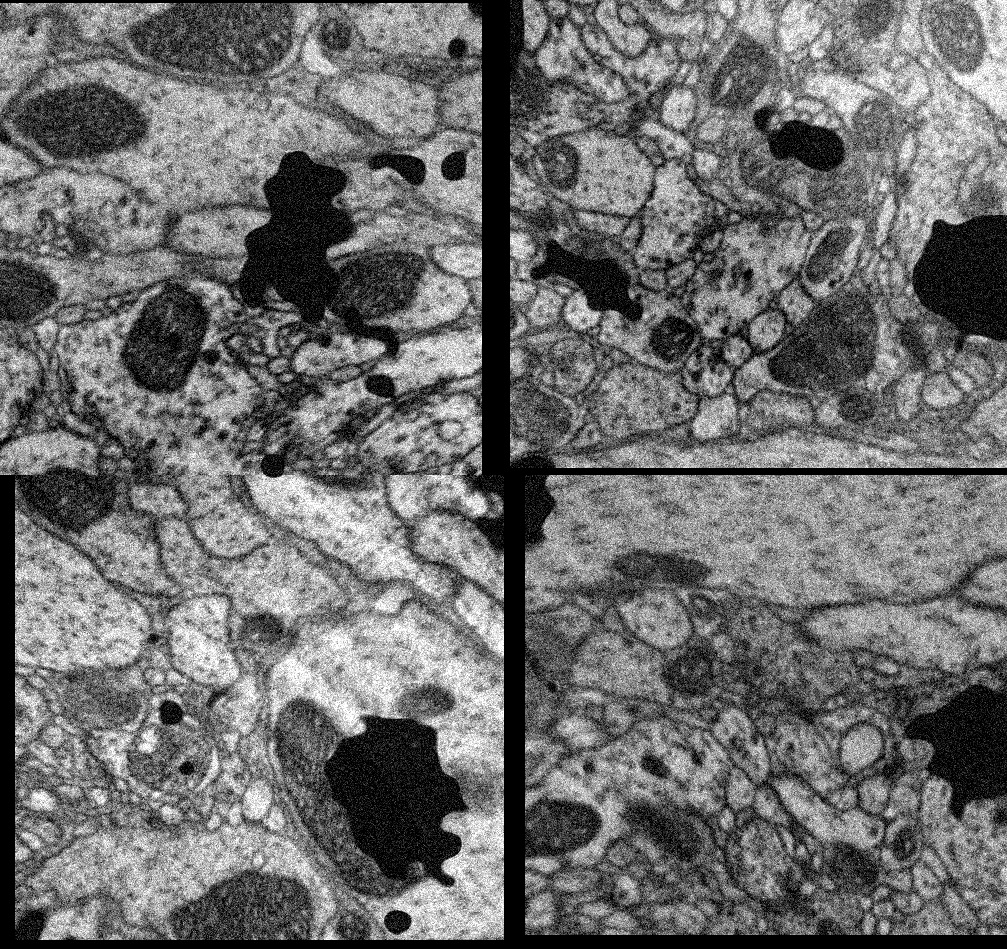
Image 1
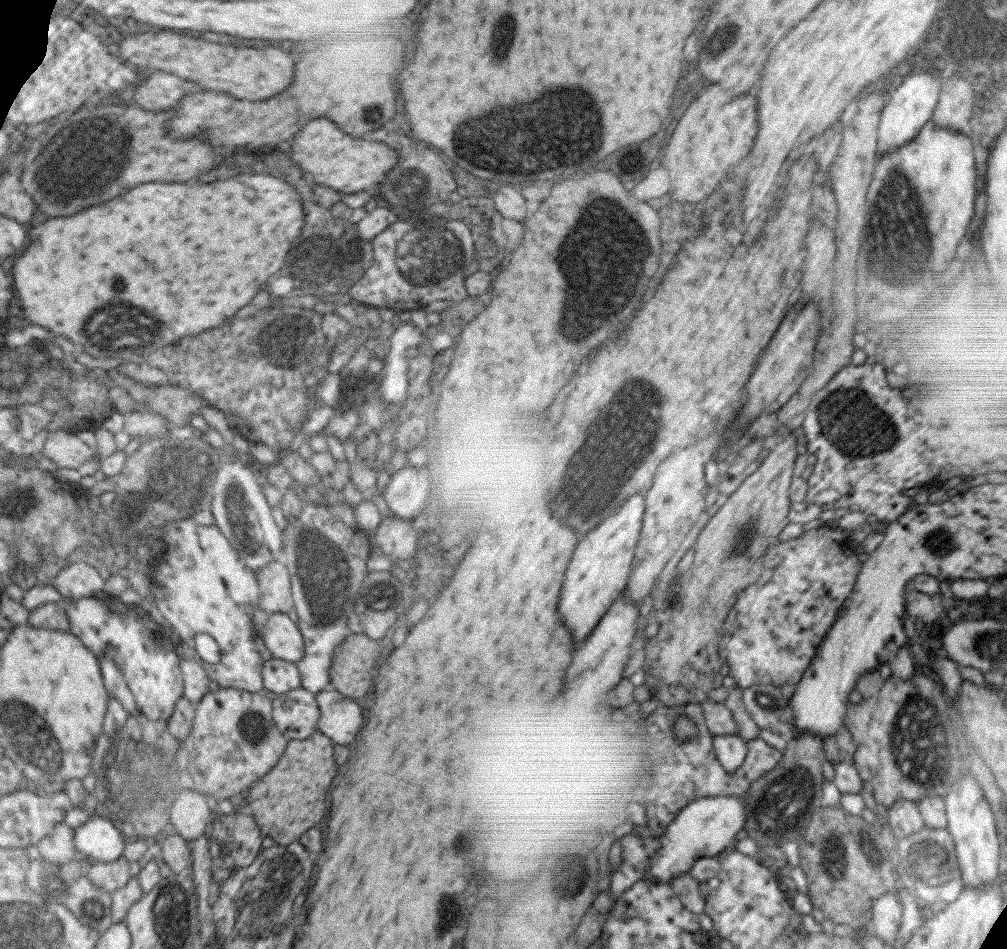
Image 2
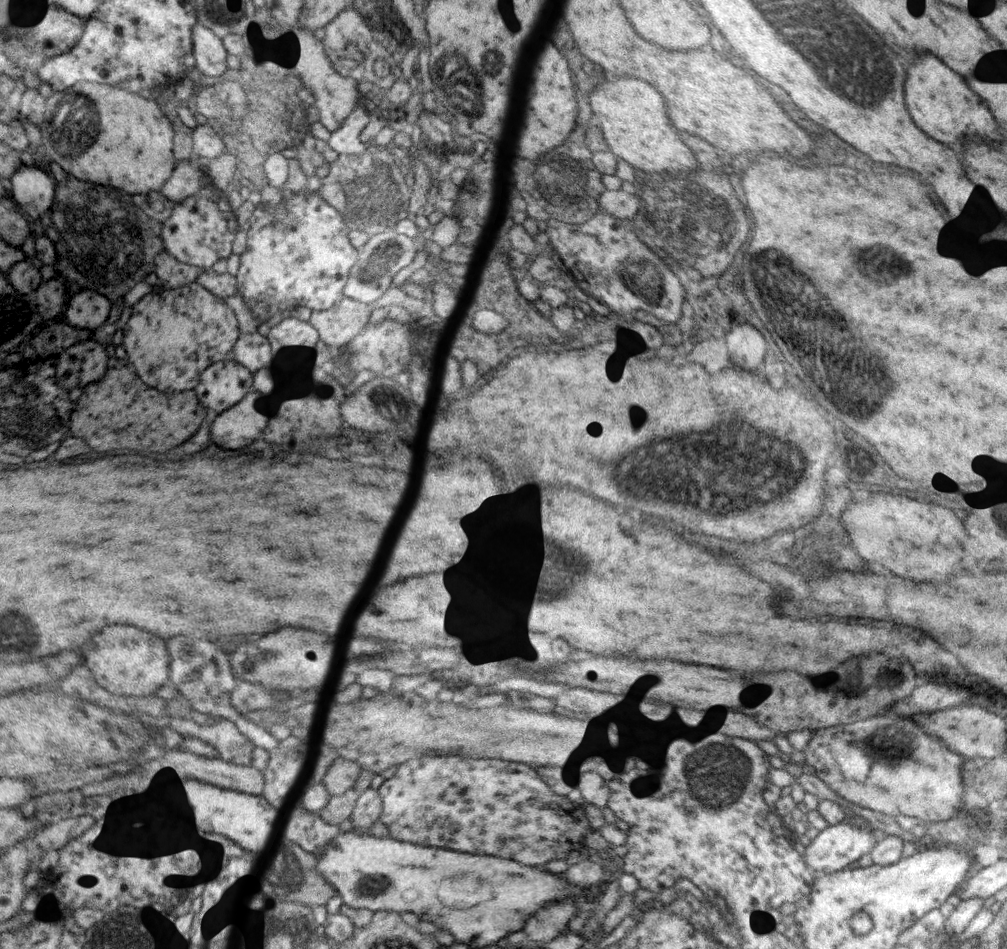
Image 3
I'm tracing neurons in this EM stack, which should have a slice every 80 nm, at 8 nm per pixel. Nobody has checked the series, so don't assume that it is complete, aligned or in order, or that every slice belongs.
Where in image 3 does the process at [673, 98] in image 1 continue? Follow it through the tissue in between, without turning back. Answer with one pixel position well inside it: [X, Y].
[209, 51]

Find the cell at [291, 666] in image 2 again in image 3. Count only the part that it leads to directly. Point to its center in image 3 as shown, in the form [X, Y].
[251, 350]

